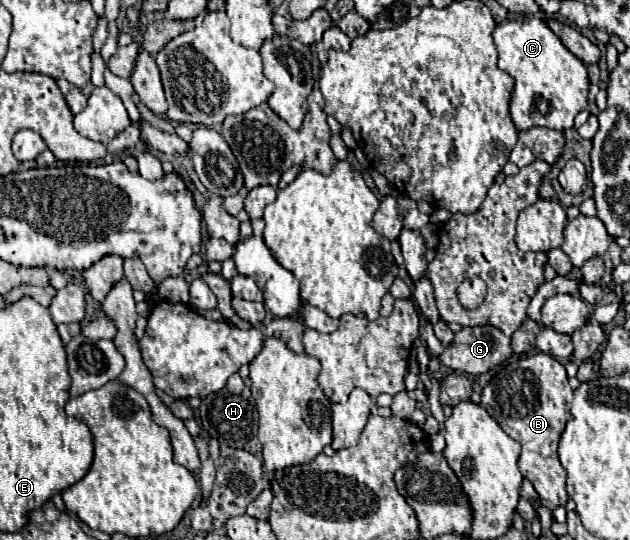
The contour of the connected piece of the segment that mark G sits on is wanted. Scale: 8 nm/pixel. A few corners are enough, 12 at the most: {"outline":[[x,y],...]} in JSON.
{"outline":[[493,326],[457,332],[439,360],[477,376],[511,354],[511,338]]}

